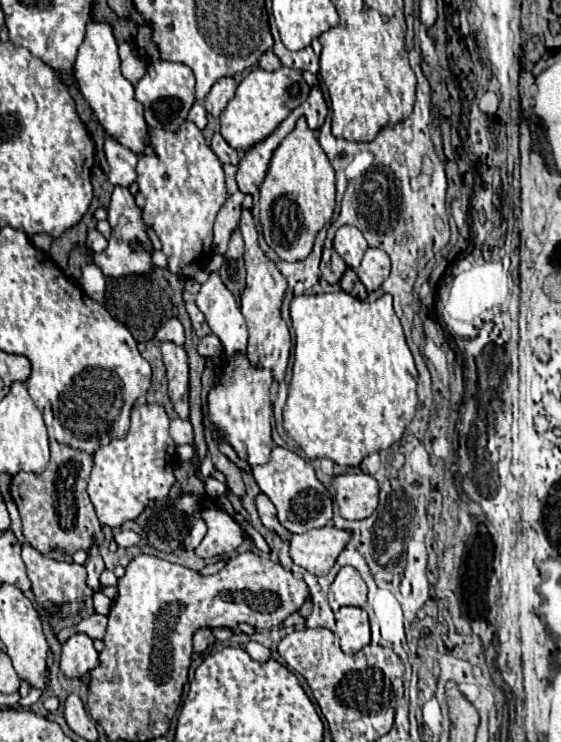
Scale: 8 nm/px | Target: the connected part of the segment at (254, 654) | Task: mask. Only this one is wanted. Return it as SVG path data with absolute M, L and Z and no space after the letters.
M249 641L247 645L245 645L245 651L249 653L249 657L253 659L253 661L259 661L259 663L265 663L265 661L269 661L273 655L271 655L271 649L267 649L265 645L261 645L261 643L257 643L257 641Z

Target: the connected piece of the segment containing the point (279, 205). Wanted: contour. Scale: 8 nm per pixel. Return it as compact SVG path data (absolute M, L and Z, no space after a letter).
M305 117L297 119L295 129L275 149L267 177L261 183L259 209L263 235L285 261L305 259L313 247L315 235L331 219L335 209L335 169Z

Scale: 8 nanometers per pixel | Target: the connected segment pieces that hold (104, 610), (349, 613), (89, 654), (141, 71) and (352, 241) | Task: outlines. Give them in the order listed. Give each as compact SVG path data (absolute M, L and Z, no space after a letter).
M100 591L93 594L93 605L96 613L108 616L112 600Z
M341 607L335 613L335 635L341 641L341 649L347 655L353 655L361 647L365 647L371 641L369 633L369 619L365 609L361 607Z
M75 633L63 643L61 671L67 677L79 679L99 663L99 655L93 647L93 639L87 633Z
M121 41L119 43L119 57L121 57L121 71L125 75L125 79L131 83L131 85L137 85L139 79L147 73L147 61L143 61L135 47L127 41Z
M343 225L337 229L335 233L335 241L333 241L337 253L341 255L341 259L349 265L349 267L359 267L361 257L365 255L365 251L369 249L363 233L353 227L353 225Z

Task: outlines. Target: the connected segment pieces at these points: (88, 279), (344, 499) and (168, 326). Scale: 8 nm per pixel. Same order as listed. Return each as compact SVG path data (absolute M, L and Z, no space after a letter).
M93 261L83 267L81 285L91 299L95 299L97 303L105 301L105 277L103 277L103 271Z
M367 473L337 475L333 479L337 505L343 519L367 519L379 503L379 485Z
M171 317L159 331L157 331L157 341L171 341L175 345L183 345L185 337L183 337L183 325L177 317Z

